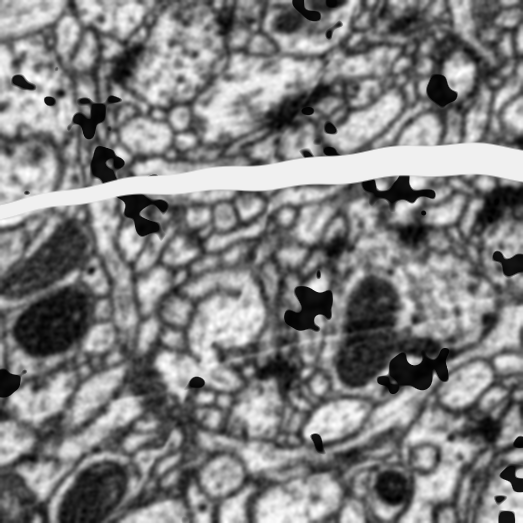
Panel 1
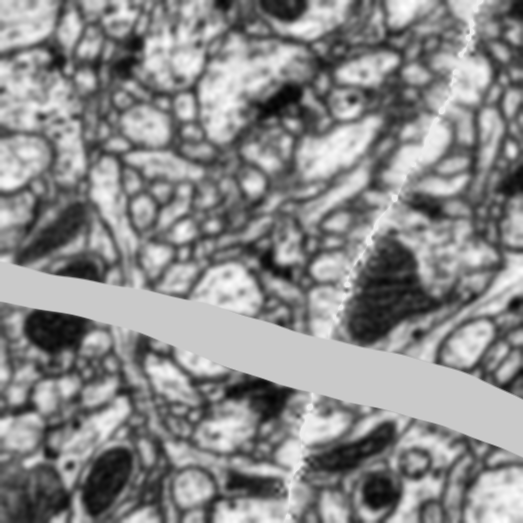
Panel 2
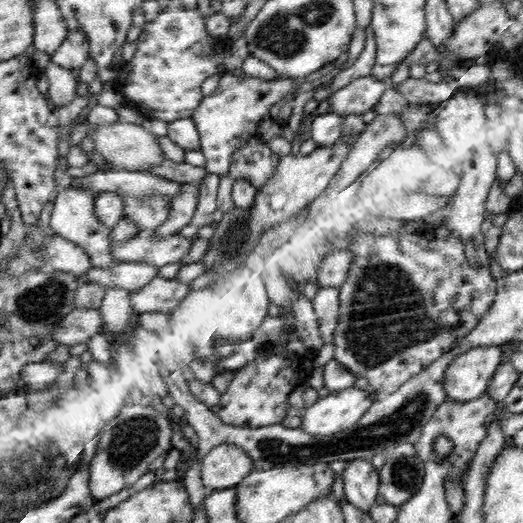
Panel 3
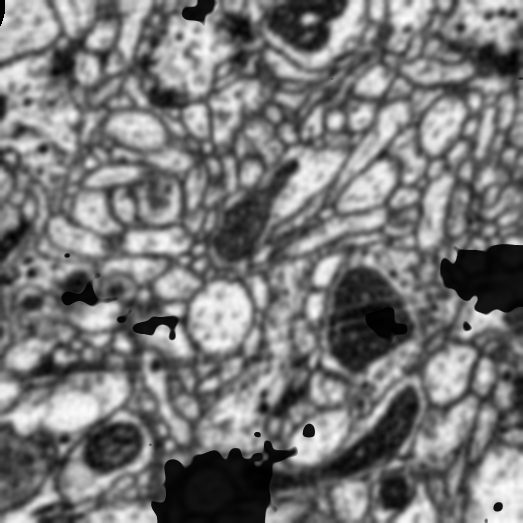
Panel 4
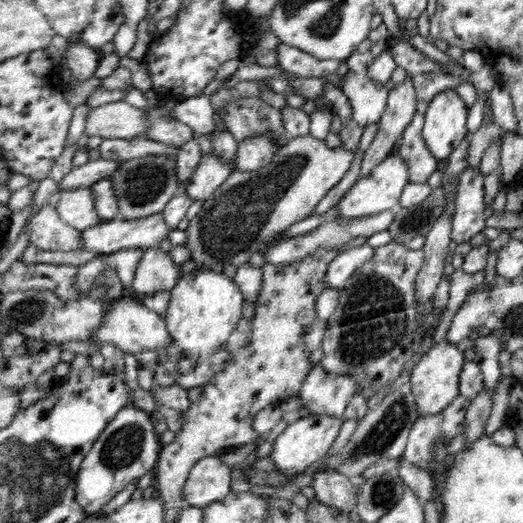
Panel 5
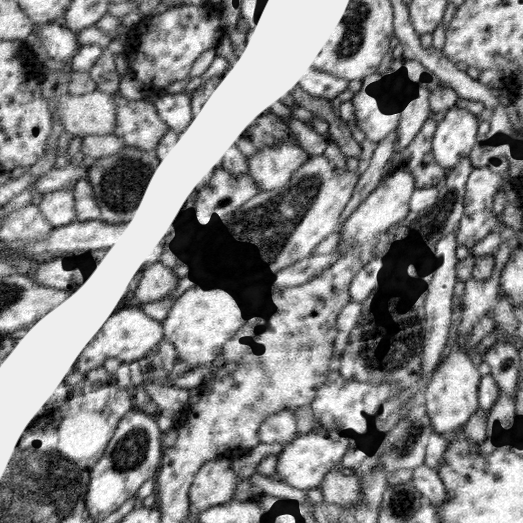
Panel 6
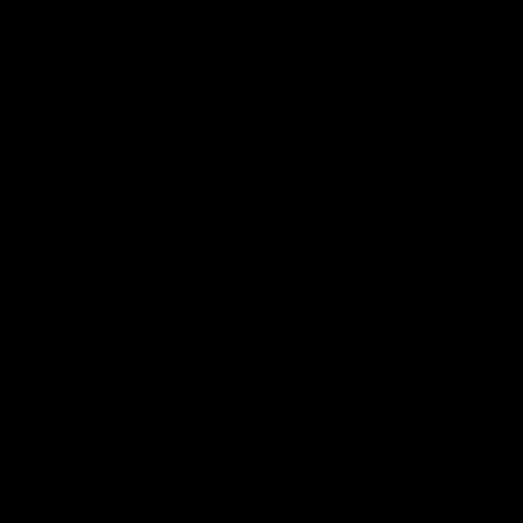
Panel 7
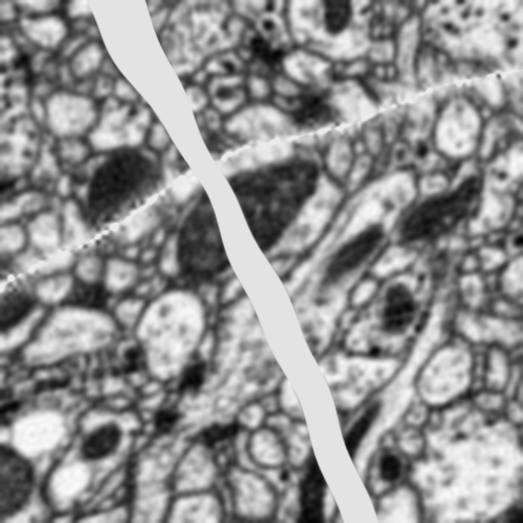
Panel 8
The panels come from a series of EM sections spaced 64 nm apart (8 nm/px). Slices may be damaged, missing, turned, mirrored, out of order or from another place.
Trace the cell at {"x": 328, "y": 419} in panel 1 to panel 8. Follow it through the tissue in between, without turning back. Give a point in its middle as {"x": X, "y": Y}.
{"x": 267, "y": 447}

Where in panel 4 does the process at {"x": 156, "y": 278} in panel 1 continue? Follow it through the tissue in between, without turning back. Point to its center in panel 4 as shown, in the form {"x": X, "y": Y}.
{"x": 142, "y": 270}

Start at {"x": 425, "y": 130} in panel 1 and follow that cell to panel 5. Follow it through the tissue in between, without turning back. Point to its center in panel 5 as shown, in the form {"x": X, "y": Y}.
{"x": 383, "y": 190}

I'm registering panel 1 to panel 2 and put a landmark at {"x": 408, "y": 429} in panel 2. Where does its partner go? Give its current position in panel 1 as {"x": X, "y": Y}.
{"x": 419, "y": 421}

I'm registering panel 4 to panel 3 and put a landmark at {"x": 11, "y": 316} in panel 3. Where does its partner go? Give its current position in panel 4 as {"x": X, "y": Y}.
{"x": 45, "y": 300}

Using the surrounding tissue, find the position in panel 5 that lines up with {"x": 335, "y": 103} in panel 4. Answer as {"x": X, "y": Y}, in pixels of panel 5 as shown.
{"x": 347, "y": 94}

